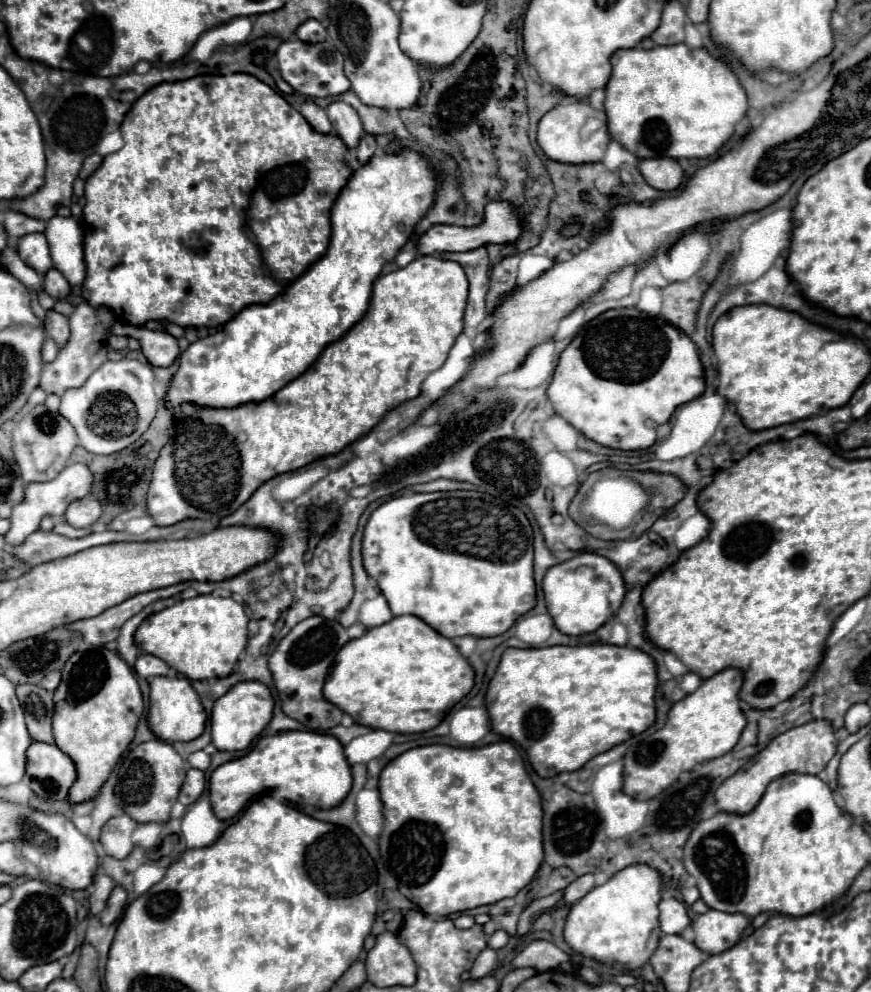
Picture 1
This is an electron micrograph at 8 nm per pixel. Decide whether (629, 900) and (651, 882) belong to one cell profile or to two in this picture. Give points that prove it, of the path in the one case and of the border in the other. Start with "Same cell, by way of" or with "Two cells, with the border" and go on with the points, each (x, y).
Same cell, by way of (639, 888)

